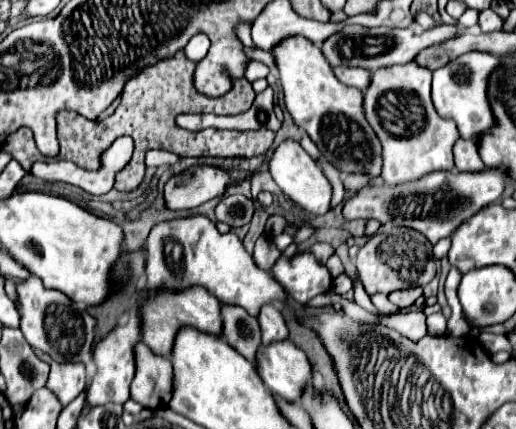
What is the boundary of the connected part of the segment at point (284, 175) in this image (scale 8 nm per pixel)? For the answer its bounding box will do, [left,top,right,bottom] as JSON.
[270,141,332,215]

